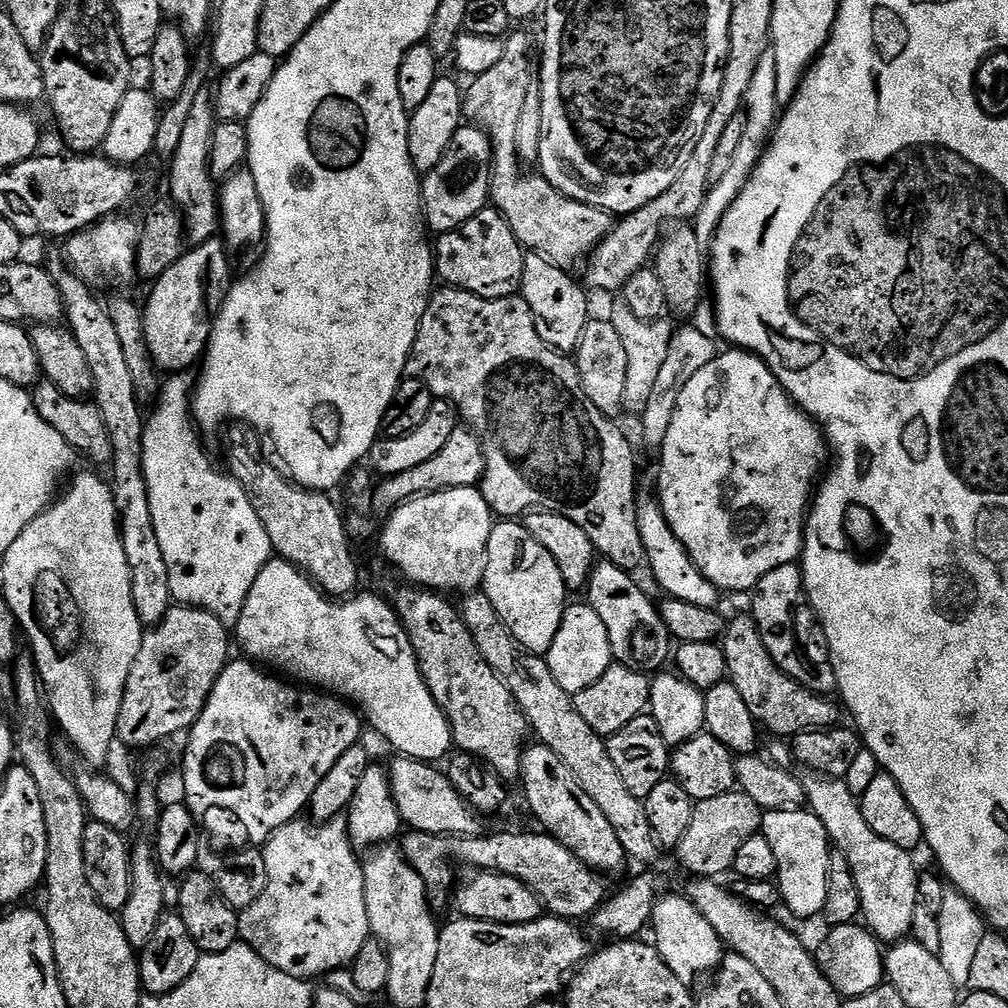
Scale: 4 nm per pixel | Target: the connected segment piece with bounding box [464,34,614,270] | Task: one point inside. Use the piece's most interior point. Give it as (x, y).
(548, 223)

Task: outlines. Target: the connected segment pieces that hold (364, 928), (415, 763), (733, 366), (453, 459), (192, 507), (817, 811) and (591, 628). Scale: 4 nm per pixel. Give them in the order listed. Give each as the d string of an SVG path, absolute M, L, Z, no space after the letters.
M335 816L334 819L323 822L309 822L307 819L305 820L304 818L291 820L286 826L274 830L274 834L264 841L262 851L266 858L266 878L268 879L266 882L266 894L262 894L262 898L258 898L258 902L254 902L254 906L243 909L239 913L239 918L240 940L243 943L249 944L258 955L266 958L266 962L270 962L270 966L282 970L282 974L290 974L299 980L312 982L315 981L315 976L320 976L320 978L327 977L329 972L339 968L348 968L355 962L362 950L362 946L370 938L370 918L366 918L364 866L361 857L356 857L359 856L358 850L353 846L352 839L348 833L347 819L344 816Z
M396 754L393 757L392 764L387 765L388 781L400 811L400 819L411 831L435 836L481 835L481 817L475 808L461 798L460 791L450 783L447 775L441 769L440 772L436 769L439 767L409 756Z
M743 350L721 351L686 386L682 386L682 394L678 394L678 406L674 410L674 418L670 421L670 430L666 430L664 445L658 450L660 456L660 492L658 499L660 509L664 511L666 522L670 522L670 530L686 546L694 566L702 570L702 574L714 586L728 592L751 593L757 582L766 578L770 570L778 570L778 566L795 564L801 559L804 550L804 525L808 519L808 510L814 499L814 489L821 475L820 463L826 456L826 437L819 424L804 413L804 409L793 404L788 392L778 382L778 378L768 369L768 363L755 356L752 352Z
M457 426L454 434L446 441L446 446L429 458L427 462L421 462L414 466L414 470L406 470L397 476L381 479L375 485L371 493L372 504L383 514L391 514L408 500L415 496L429 496L442 490L454 490L455 488L474 488L484 478L484 451L475 432L467 426Z
M191 371L178 372L169 375L167 379L159 385L159 392L155 396L154 403L146 416L144 426L144 473L146 474L146 490L150 490L150 515L154 518L154 530L158 534L158 542L162 545L162 554L166 558L166 570L170 570L170 590L173 601L177 605L189 608L201 608L210 614L214 614L224 623L225 626L235 625L237 618L242 614L242 606L246 606L246 594L250 594L250 586L254 586L254 578L268 565L268 561L273 559L274 553L272 543L266 534L266 526L262 526L262 518L254 514L254 506L246 494L246 490L227 471L218 469L212 465L212 460L208 457L206 449L200 445L202 439L198 431L198 425L194 419L192 402L194 399L194 376Z
M808 774L803 777L803 781L807 807L827 830L835 851L846 854L850 862L866 928L885 945L901 943L912 931L914 914L918 907L917 888L920 877L916 864L912 861L913 853L894 846L894 842L886 842L886 838L878 838L878 834L874 834L874 830L866 826L860 801L847 788L845 779L835 780L834 777L823 774Z
M569 603L564 610L564 621L558 630L558 635L554 637L554 646L546 654L550 674L558 681L558 686L562 690L573 694L586 690L586 686L594 686L602 674L614 662L610 638L606 634L606 625L602 623L602 618L594 614L594 610L588 603Z

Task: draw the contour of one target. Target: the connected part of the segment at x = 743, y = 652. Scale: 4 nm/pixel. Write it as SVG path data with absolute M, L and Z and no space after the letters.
M744 614L727 621L722 635L722 647L728 659L727 679L742 693L742 699L750 714L754 714L757 724L767 731L769 728L773 737L791 738L800 732L809 732L815 728L835 728L841 723L841 709L836 709L831 699L806 690L806 686L794 682L794 678L785 674L774 662L774 658L770 658L766 642L762 642L762 634L751 615Z

